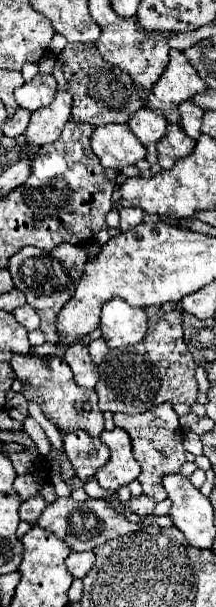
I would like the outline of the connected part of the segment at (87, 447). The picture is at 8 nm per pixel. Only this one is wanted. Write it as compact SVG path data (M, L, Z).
M85 431L67 433L63 443L75 475L81 481L91 479L109 461L109 447L99 437L89 437Z

